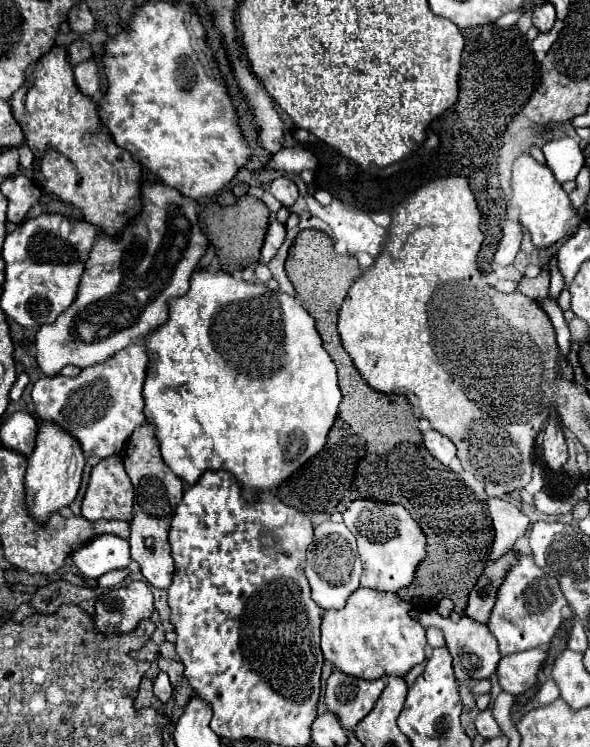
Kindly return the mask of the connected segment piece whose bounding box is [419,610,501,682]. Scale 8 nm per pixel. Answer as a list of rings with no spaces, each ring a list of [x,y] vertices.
[[[437,610],[419,612],[419,624],[423,628],[433,626],[433,628],[439,628],[443,632],[447,648],[453,656],[453,668],[455,668],[455,676],[457,676],[459,682],[483,680],[483,678],[489,678],[491,672],[495,672],[495,668],[501,660],[501,654],[499,654],[499,648],[497,648],[497,640],[489,632],[487,624],[479,624],[477,620],[471,620],[467,614],[461,614],[459,620],[451,620],[451,618],[441,616]]]

